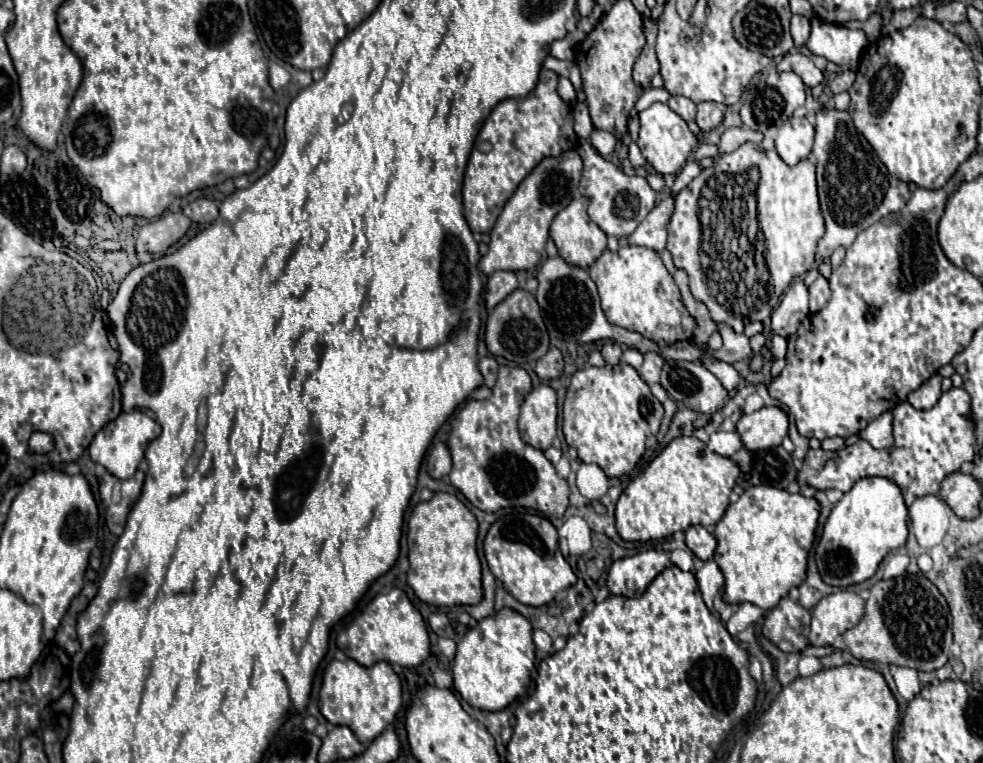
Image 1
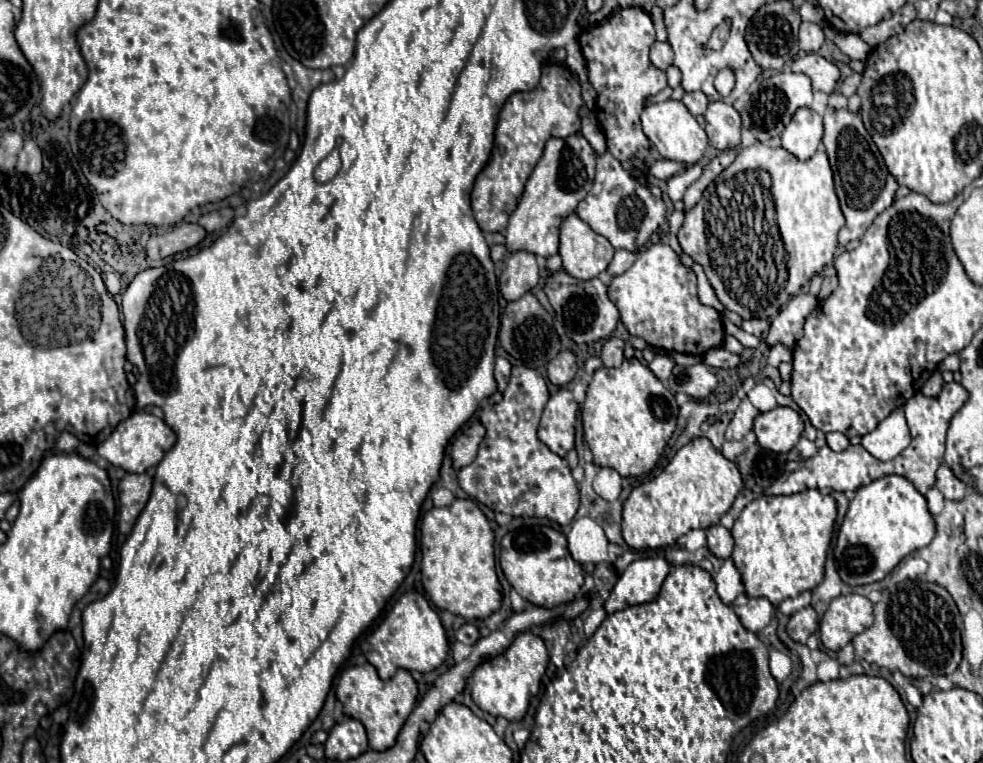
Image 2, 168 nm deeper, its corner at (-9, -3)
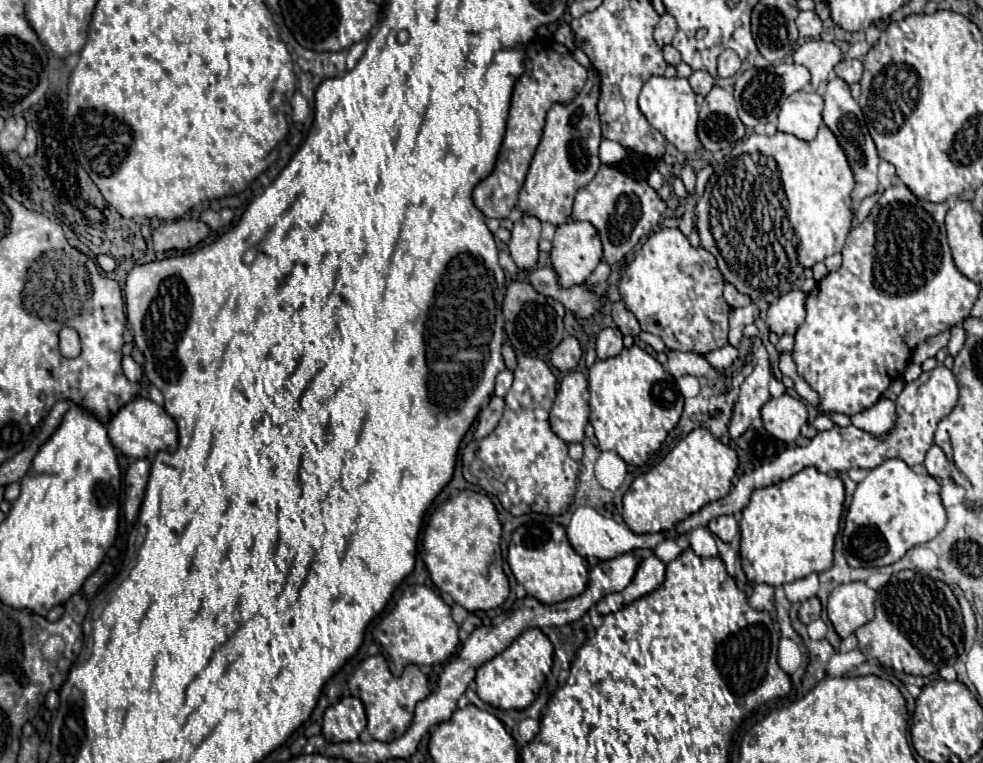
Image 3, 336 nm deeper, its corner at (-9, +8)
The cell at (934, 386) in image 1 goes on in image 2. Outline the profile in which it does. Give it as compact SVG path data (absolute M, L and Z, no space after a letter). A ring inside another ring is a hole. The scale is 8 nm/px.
M935 371L935 373L925 381L925 387L921 387L921 393L923 393L923 395L929 395L929 397L935 397L935 395L939 395L941 387L943 387L943 377L941 377L939 371Z

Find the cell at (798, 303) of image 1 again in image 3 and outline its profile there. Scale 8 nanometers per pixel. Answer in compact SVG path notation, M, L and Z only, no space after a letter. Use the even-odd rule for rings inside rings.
M791 290L771 304L767 312L769 330L777 336L795 334L797 328L805 322L805 298L807 294L803 290Z

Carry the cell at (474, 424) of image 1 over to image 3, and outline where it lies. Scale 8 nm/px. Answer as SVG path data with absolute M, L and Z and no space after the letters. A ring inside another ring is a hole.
M531 356L517 360L515 380L505 396L505 412L499 426L483 440L473 440L461 454L463 478L499 498L513 516L541 512L549 516L565 514L577 490L579 462L567 454L567 444L549 428L549 408L557 390L557 380L549 366Z

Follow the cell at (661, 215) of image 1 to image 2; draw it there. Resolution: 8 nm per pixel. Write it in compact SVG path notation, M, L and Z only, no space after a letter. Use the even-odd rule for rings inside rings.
M625 249L615 251L615 257L613 257L613 261L609 263L609 267L607 267L607 275L609 275L609 277L615 277L615 275L625 273L625 271L633 265L633 261L635 261L635 253L629 253L629 251L625 251Z

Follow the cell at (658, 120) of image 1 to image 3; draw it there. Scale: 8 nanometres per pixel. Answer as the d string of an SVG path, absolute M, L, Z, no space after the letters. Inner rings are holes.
M653 76L645 82L641 96L639 96L639 110L647 118L647 122L659 130L669 144L673 144L679 152L695 152L699 146L697 138L697 104L695 92L691 90L685 78L665 78Z

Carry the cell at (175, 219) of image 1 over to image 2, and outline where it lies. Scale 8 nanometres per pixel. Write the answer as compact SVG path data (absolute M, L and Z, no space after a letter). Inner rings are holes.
M179 223L163 235L153 235L147 243L147 255L151 259L165 259L169 255L187 251L205 239L207 231L197 223Z

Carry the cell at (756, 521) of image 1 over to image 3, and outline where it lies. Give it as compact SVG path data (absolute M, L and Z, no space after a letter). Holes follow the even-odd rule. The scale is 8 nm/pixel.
M805 468L781 484L753 492L739 520L745 576L751 582L781 586L829 570L833 564L833 542L839 530L843 500L843 482L815 468Z

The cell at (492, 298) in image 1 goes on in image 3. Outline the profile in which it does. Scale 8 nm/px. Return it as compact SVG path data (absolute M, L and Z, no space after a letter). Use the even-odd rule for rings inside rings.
M523 216L515 222L509 240L509 252L519 270L531 270L539 258L541 222L531 216Z

